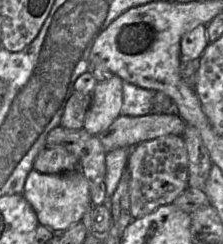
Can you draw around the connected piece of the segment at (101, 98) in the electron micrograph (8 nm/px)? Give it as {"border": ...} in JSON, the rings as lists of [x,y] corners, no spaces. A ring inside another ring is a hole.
{"border":[[[114,74],[111,79],[98,82],[91,96],[83,128],[92,136],[98,136],[121,115],[123,80]]]}

